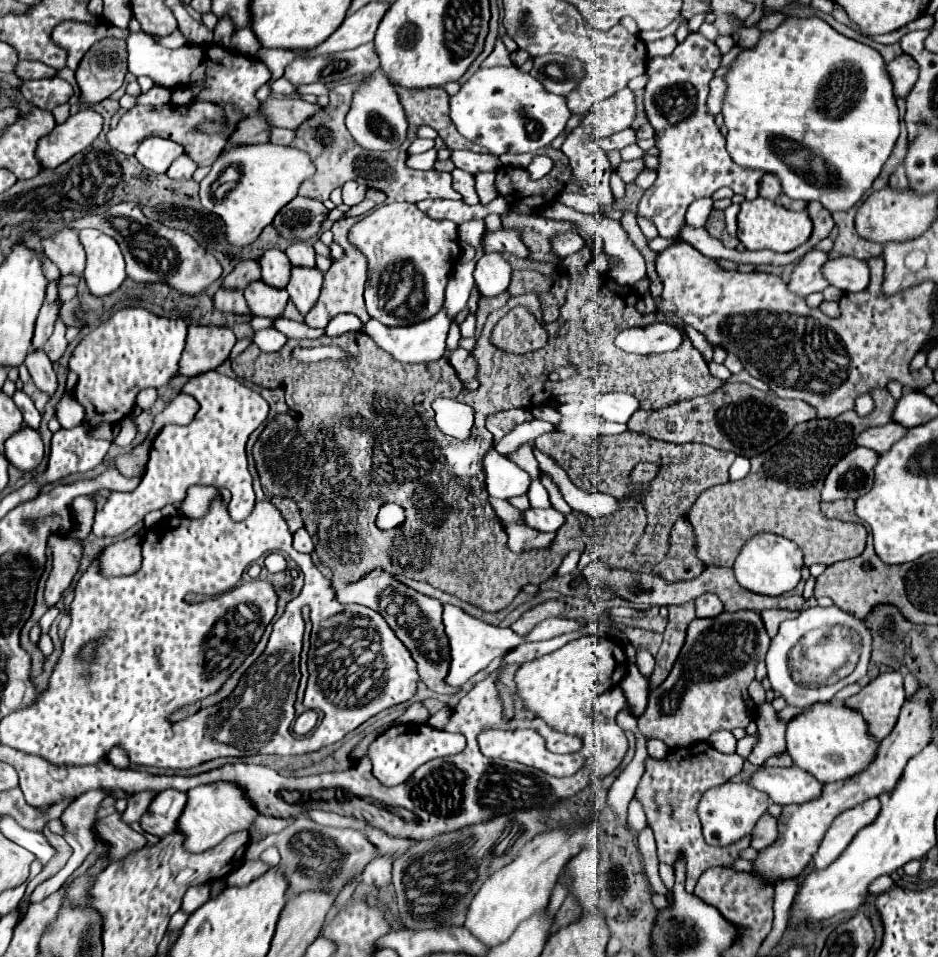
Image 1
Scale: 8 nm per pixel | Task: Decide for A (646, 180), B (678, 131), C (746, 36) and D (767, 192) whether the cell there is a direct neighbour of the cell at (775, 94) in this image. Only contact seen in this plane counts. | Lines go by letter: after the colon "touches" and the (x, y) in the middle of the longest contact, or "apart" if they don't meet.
A: apart
B: touches (736, 162)
C: touches (756, 43)
D: touches (778, 180)

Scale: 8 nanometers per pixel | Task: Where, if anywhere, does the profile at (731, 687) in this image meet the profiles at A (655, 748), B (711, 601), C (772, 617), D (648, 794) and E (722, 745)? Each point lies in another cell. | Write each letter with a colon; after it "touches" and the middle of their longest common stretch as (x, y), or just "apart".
A: touches (660, 740)
B: touches (711, 617)
C: touches (763, 625)
D: touches (697, 743)
E: touches (717, 730)

